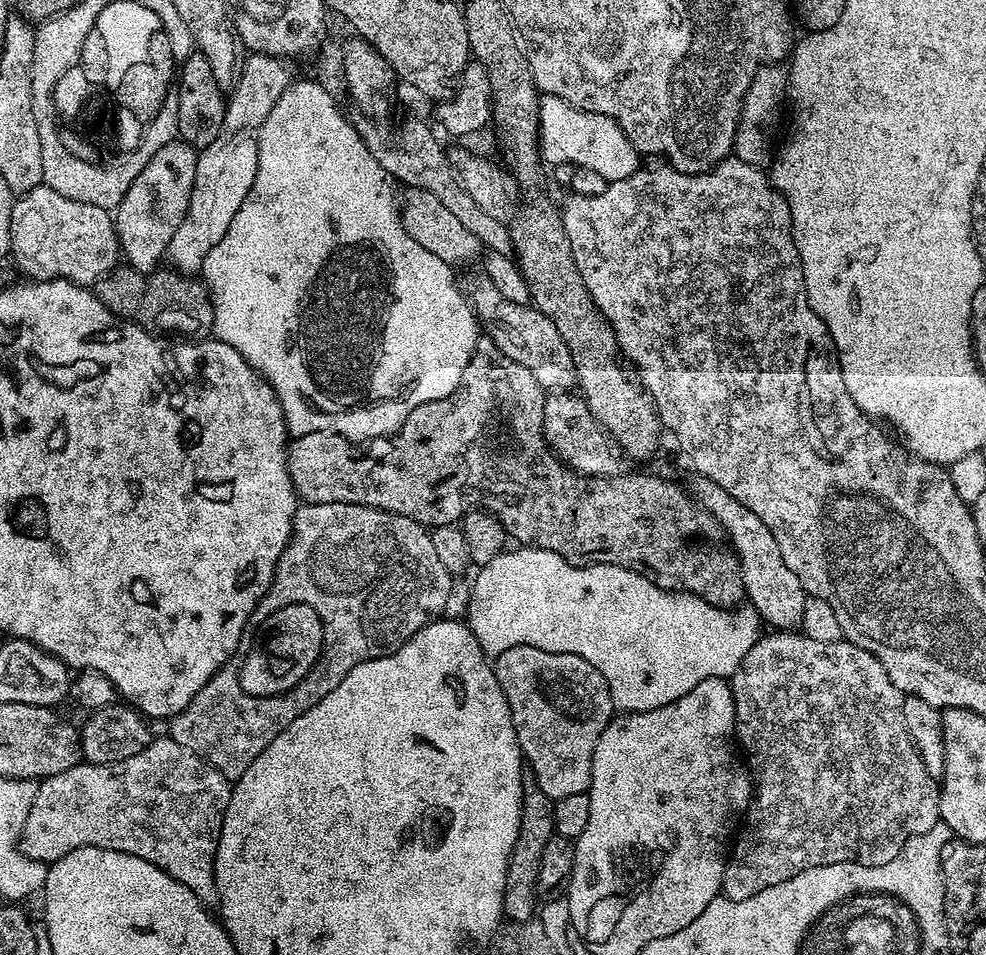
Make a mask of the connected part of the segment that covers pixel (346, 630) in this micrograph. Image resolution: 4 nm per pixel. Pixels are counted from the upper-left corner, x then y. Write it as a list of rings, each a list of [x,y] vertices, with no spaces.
[[[301,503],[292,519],[292,536],[278,558],[276,573],[267,594],[260,599],[259,611],[269,614],[294,603],[313,607],[324,624],[323,652],[313,668],[298,678],[298,690],[284,692],[282,696],[276,696],[276,700],[266,700],[264,694],[248,692],[242,684],[242,671],[238,666],[218,669],[194,694],[190,706],[171,717],[170,738],[178,742],[178,746],[213,764],[227,780],[234,782],[246,774],[246,766],[250,766],[250,762],[274,742],[283,728],[310,710],[310,706],[326,698],[326,694],[330,694],[330,690],[334,690],[354,666],[398,650],[411,636],[418,634],[422,626],[437,619],[446,606],[453,579],[453,573],[448,572],[438,559],[431,531],[425,525],[393,512],[357,504]]]

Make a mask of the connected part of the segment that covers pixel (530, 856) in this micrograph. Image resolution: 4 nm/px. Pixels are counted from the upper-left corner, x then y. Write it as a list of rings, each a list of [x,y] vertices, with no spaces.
[[[526,770],[523,774],[523,816],[520,819],[518,841],[512,851],[516,858],[511,858],[514,866],[508,866],[512,871],[512,874],[507,874],[507,886],[510,890],[503,892],[503,917],[511,923],[524,923],[535,917],[538,908],[536,888],[539,863],[542,860],[543,847],[552,835],[555,835],[553,806],[552,799],[543,794],[541,787],[538,786],[537,776],[531,770]]]

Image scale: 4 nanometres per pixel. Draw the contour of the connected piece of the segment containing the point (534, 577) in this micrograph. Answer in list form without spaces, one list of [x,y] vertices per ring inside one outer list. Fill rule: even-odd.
[[[516,546],[513,552],[511,550],[502,551],[498,554],[498,558],[483,565],[477,572],[480,573],[477,574],[476,581],[473,579],[470,584],[472,593],[466,623],[474,634],[474,638],[478,638],[485,654],[495,658],[506,650],[510,650],[510,646],[522,646],[523,644],[558,654],[578,654],[578,658],[586,658],[586,662],[590,662],[590,666],[594,666],[594,670],[598,670],[598,674],[602,674],[602,678],[606,678],[606,686],[610,686],[613,709],[620,714],[658,710],[658,706],[666,706],[670,702],[682,698],[682,694],[690,694],[690,690],[694,690],[694,686],[698,686],[698,682],[702,682],[706,678],[715,676],[730,678],[738,670],[742,658],[746,658],[746,654],[750,654],[750,646],[759,642],[762,635],[762,629],[760,629],[762,619],[756,609],[751,606],[737,606],[731,610],[719,608],[708,600],[703,600],[700,596],[689,592],[667,592],[665,588],[659,588],[653,580],[649,580],[642,573],[629,568],[613,564],[589,564],[587,566],[568,564],[558,554],[541,548]]]

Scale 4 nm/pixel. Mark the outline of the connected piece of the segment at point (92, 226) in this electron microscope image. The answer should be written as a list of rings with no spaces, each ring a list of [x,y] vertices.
[[[46,184],[23,193],[13,203],[10,214],[10,256],[32,280],[69,280],[95,285],[111,268],[117,267],[122,253],[111,211],[85,202],[64,198]]]

